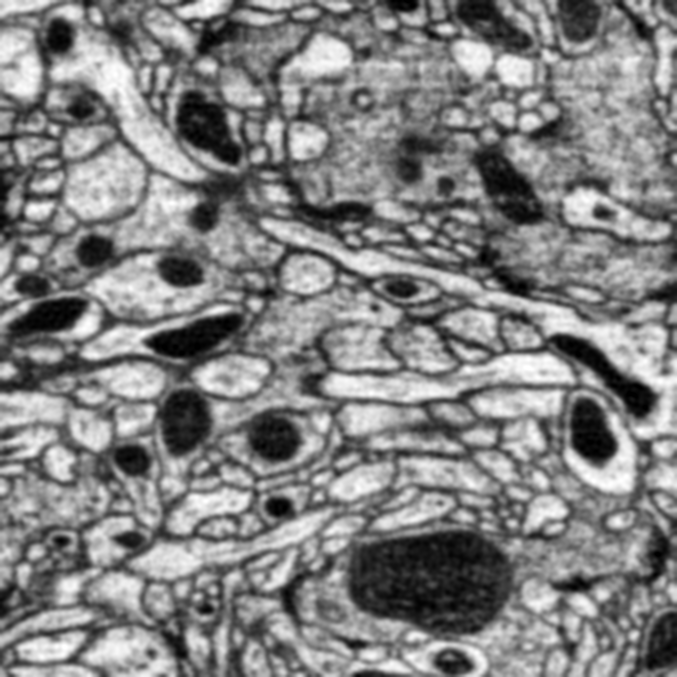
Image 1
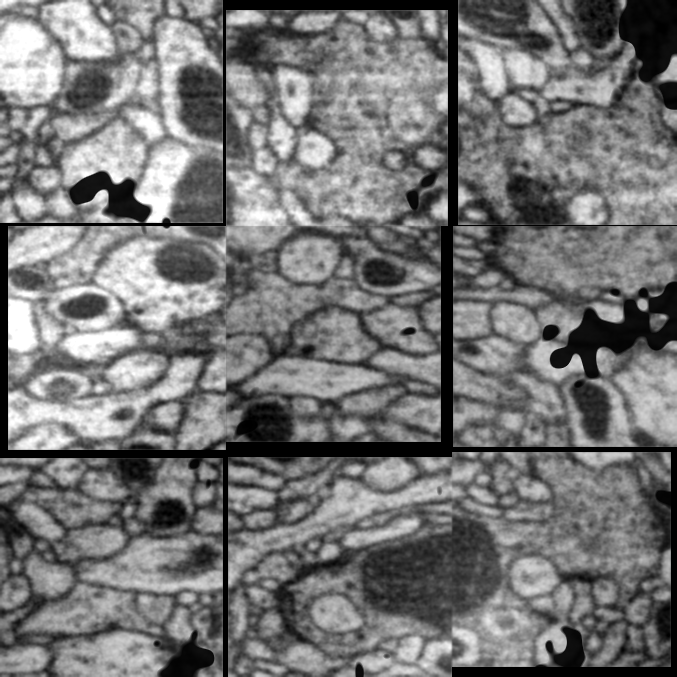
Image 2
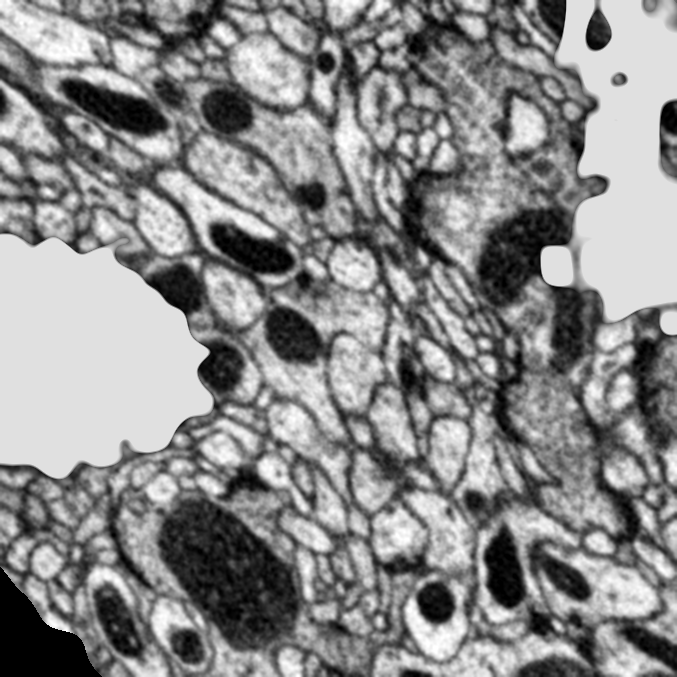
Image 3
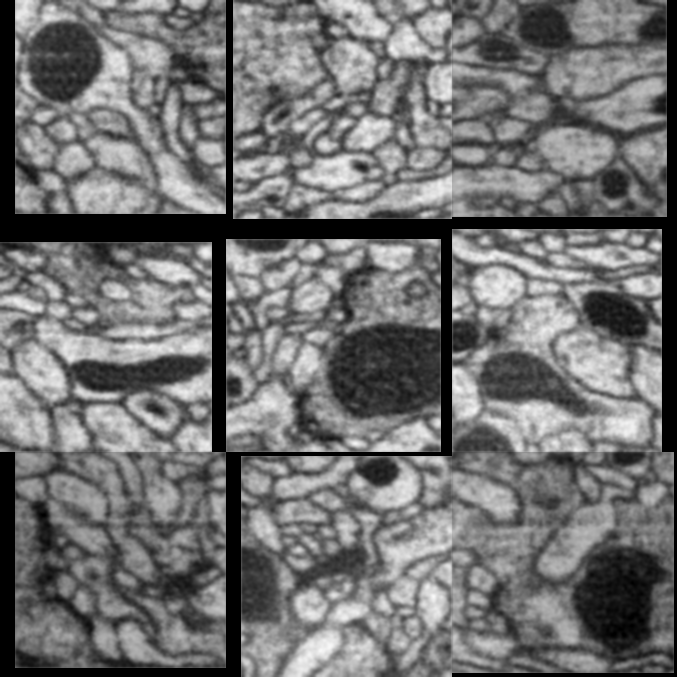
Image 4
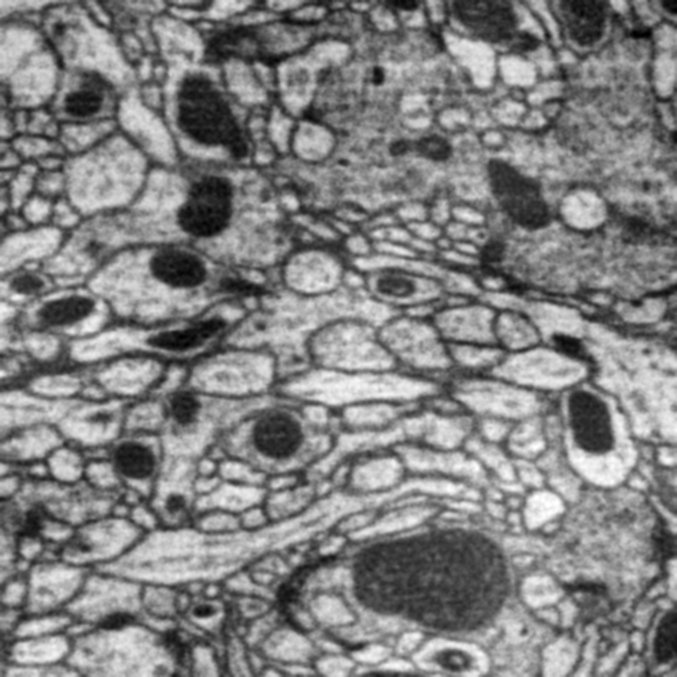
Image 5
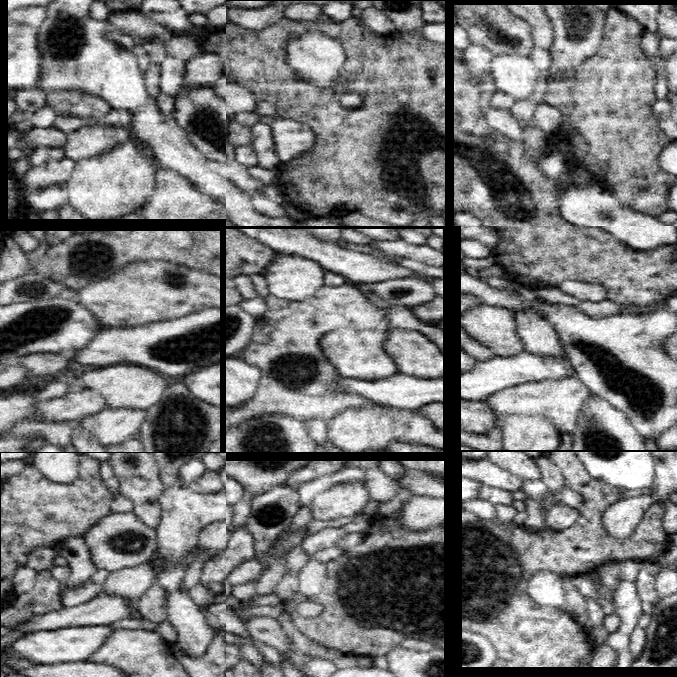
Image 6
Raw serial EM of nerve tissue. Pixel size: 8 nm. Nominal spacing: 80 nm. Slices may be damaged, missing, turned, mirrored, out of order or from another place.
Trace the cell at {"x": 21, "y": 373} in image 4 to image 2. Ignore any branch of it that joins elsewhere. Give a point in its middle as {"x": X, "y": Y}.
{"x": 464, "y": 319}

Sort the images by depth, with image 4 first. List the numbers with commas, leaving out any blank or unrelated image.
4, 3, 6, 1, 5, 2

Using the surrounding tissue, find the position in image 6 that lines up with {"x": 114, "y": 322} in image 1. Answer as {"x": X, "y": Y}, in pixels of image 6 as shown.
{"x": 108, "y": 327}

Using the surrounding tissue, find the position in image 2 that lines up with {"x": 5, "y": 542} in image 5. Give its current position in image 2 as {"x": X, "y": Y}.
{"x": 1, "y": 548}

